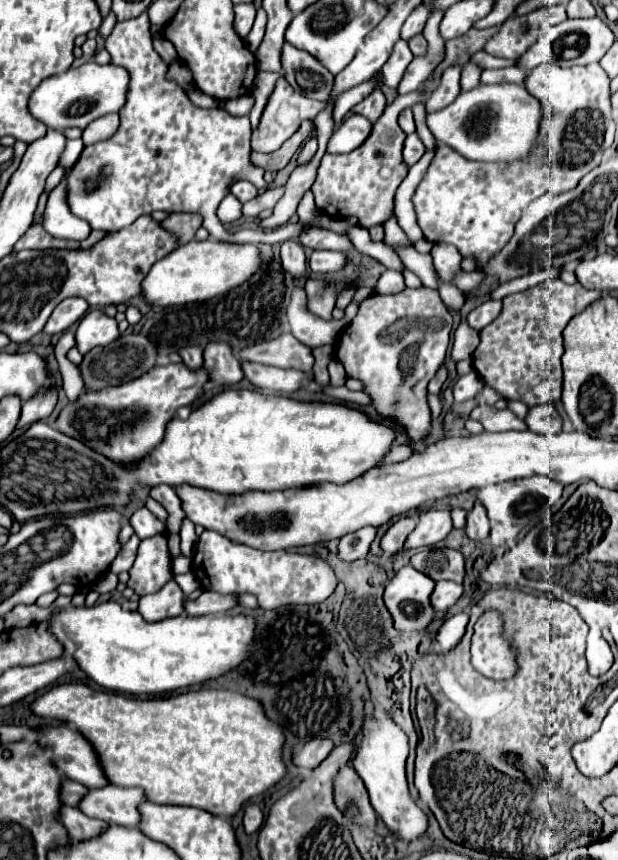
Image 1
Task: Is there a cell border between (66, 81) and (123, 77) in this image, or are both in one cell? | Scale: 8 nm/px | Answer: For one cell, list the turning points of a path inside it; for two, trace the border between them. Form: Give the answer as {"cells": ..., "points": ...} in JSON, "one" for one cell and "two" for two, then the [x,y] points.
{"cells":"one","points":[[94,82]]}

